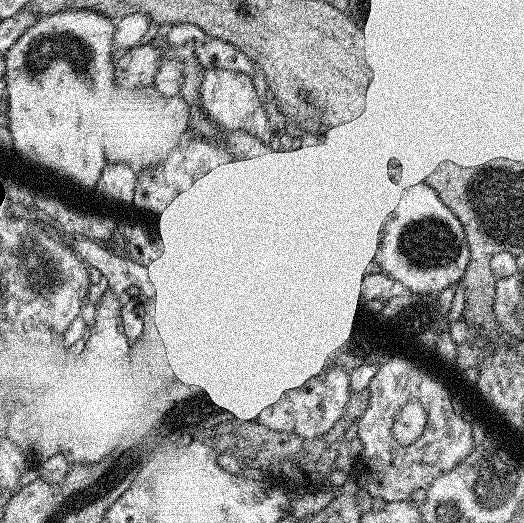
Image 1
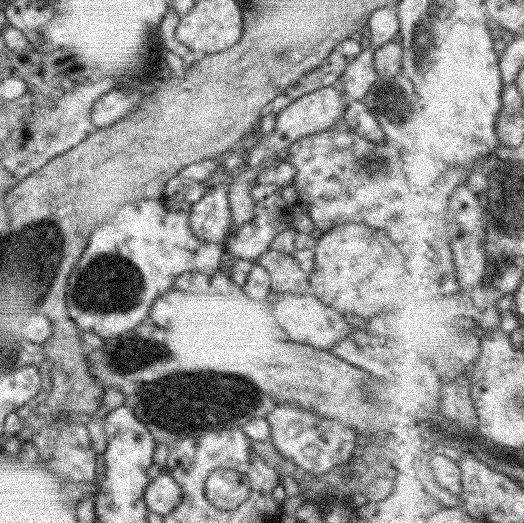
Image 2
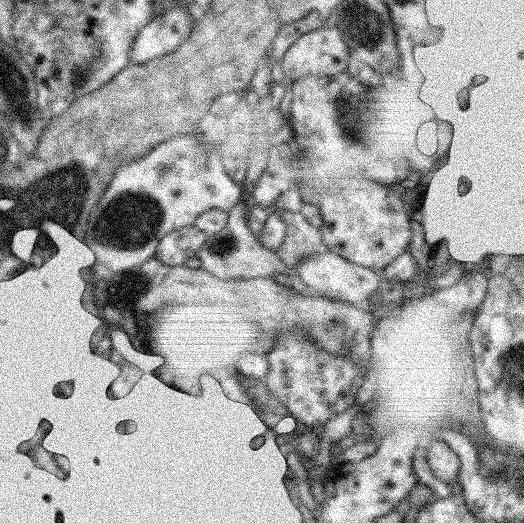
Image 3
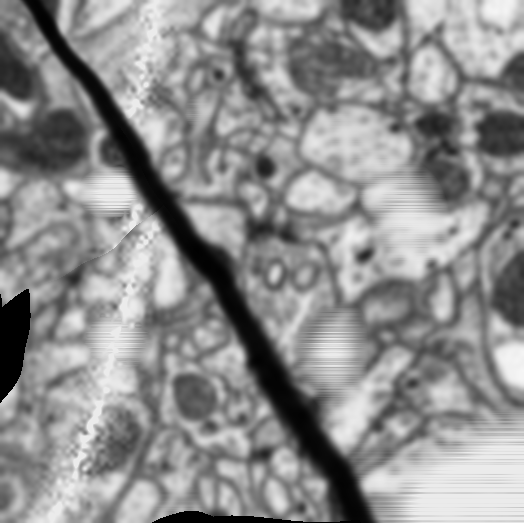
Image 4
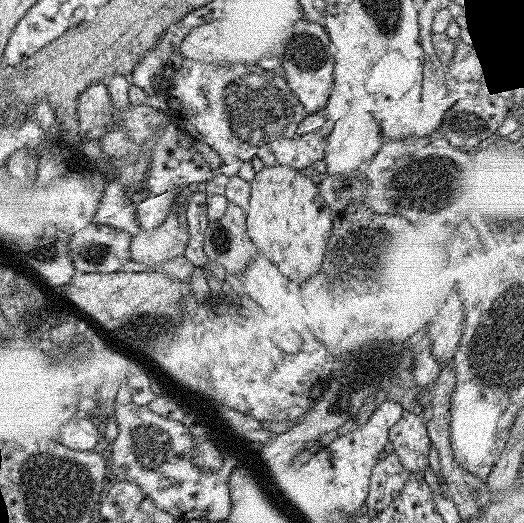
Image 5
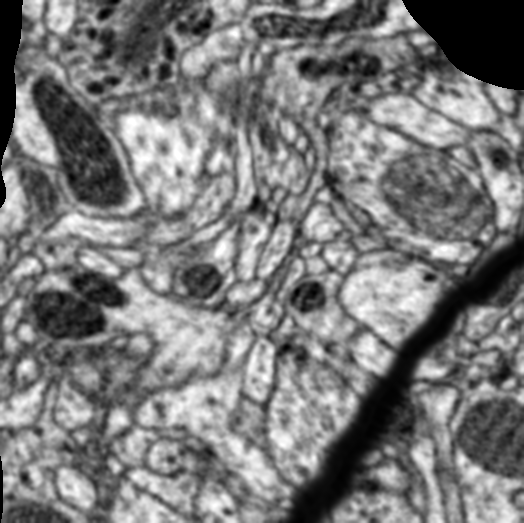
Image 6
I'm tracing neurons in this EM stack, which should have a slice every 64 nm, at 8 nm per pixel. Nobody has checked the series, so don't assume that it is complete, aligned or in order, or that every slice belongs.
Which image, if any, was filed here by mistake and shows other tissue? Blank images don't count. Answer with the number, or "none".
none

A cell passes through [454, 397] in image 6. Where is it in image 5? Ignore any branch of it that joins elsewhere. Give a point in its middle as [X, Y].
[447, 323]

